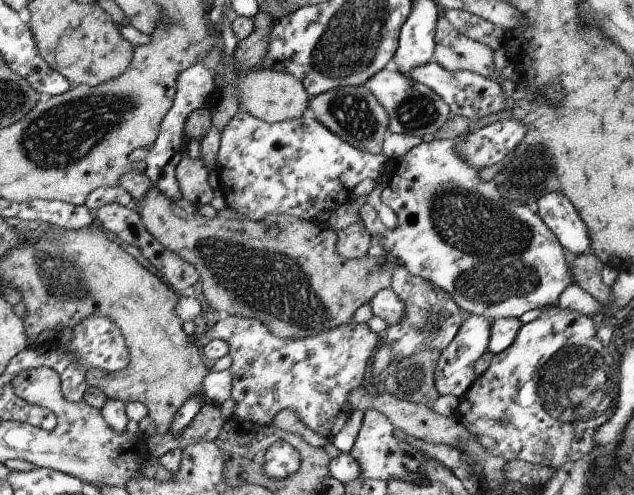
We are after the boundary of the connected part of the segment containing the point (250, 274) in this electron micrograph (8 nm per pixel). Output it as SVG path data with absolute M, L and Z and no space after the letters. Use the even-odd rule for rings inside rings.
M153 186L136 211L145 228L159 244L195 266L201 279L203 296L213 308L214 317L229 314L255 318L261 320L269 327L271 334L279 338L307 338L352 322L353 314L359 306L363 306L380 290L390 288L392 284L391 274L394 261L397 260L371 255L360 259L343 258L336 248L338 236L335 230L328 228L326 222L312 223L283 214L271 214L262 221L205 218L194 205L183 203L178 206ZM271 226L277 226L281 230L279 236L269 236Z

